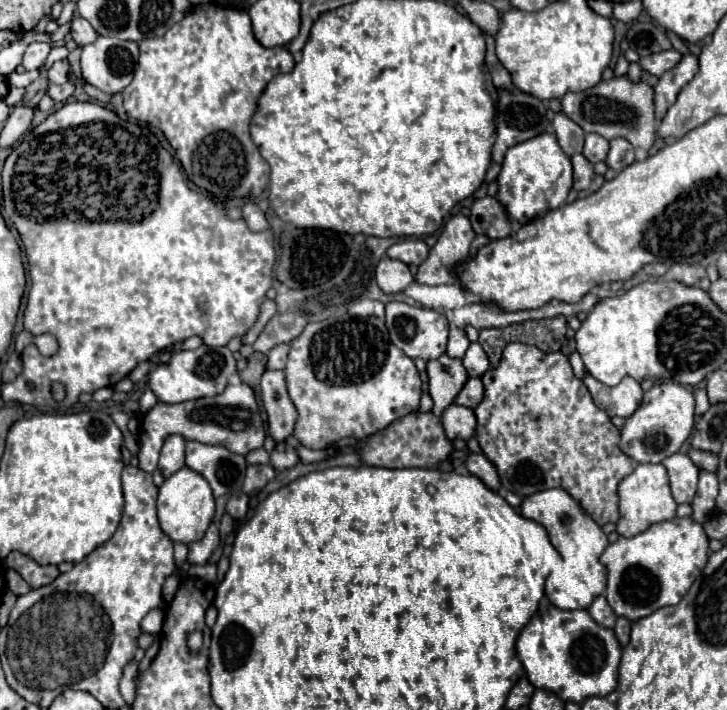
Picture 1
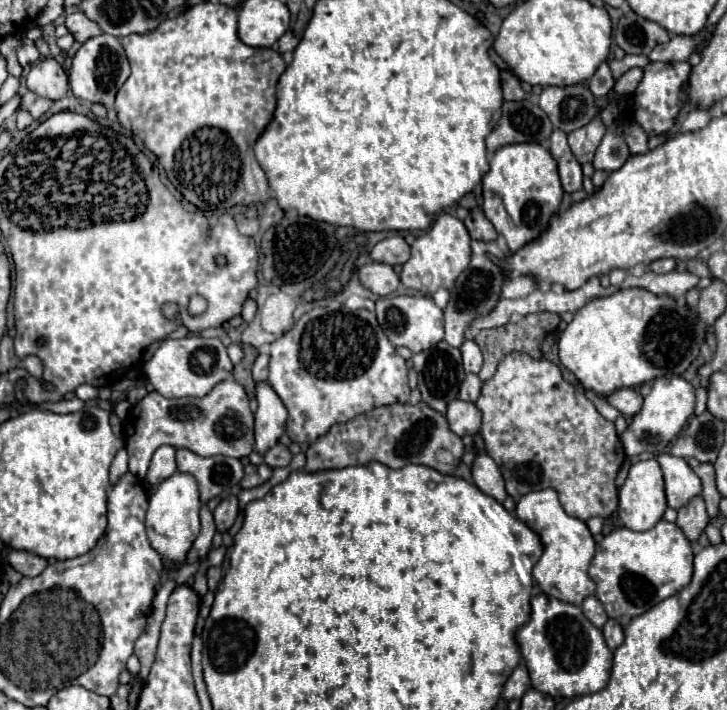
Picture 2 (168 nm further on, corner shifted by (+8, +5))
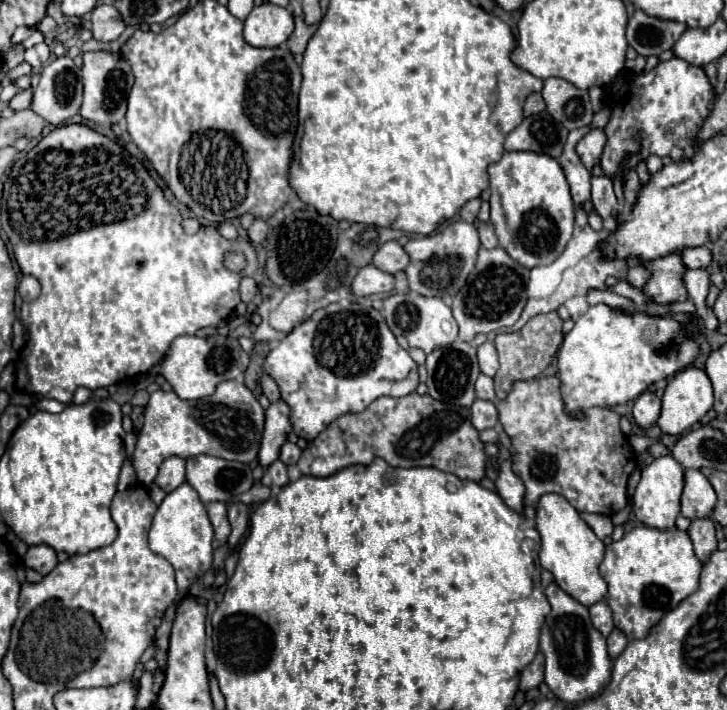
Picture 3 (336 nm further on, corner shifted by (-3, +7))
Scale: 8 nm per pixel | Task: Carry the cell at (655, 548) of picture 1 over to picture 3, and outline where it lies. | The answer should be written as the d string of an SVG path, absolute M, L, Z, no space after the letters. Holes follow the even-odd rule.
M637 527L617 543L611 543L605 551L605 559L599 567L601 577L609 585L605 595L611 605L613 621L617 629L627 633L627 639L643 639L671 609L675 609L685 597L699 587L701 561L693 551L693 543L687 531L679 529L651 529Z

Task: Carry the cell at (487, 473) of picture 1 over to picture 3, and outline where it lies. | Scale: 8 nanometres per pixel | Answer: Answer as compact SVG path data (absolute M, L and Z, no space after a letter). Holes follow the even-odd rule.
M507 460L501 463L501 471L499 471L499 477L495 481L497 485L497 493L503 497L505 505L515 509L517 513L523 513L523 497L525 497L525 487L521 483L521 479L513 473L511 468L512 461Z

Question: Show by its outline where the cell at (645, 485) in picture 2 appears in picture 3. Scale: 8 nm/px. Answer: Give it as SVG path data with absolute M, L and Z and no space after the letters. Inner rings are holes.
M659 457L655 459L649 467L645 467L641 471L641 481L635 489L633 495L633 513L635 517L655 529L673 529L675 527L675 519L679 515L679 499L681 499L681 491L683 491L685 479L683 479L683 467L671 457Z

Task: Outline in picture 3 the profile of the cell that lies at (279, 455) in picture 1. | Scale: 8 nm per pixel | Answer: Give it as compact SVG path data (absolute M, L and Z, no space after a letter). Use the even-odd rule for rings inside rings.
M285 443L283 447L281 447L281 461L285 463L285 465L295 465L297 461L299 461L299 457L301 457L301 449L295 445L295 443Z

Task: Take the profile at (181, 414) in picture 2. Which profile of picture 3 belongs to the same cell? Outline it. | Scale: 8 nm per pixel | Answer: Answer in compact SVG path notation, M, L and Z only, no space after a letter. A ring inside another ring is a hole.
M221 381L213 395L195 401L185 401L179 399L173 391L159 389L151 395L143 415L145 421L137 437L133 469L137 481L145 487L153 483L159 465L173 455L181 459L213 455L227 461L251 463L259 453L265 411L255 395L239 381Z

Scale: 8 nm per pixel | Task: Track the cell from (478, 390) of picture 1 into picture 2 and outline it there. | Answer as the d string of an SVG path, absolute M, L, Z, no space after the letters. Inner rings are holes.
M468 373L468 375L466 375L466 379L464 379L464 383L460 385L458 399L474 403L474 401L480 397L480 389L482 389L482 381L478 379L478 375L474 375L474 373Z

